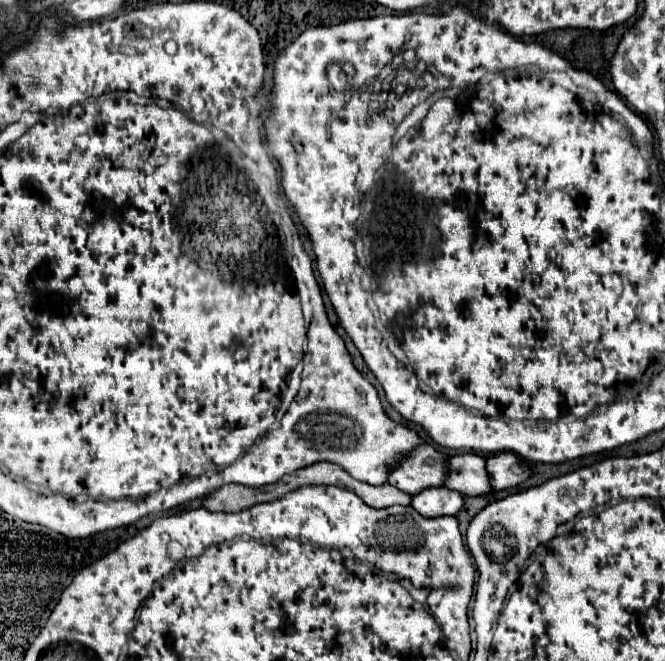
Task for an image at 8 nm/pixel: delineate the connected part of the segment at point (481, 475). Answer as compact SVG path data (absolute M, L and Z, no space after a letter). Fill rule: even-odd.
M455 454L447 458L445 488L457 490L463 496L481 496L491 492L487 484L485 458L479 454Z

